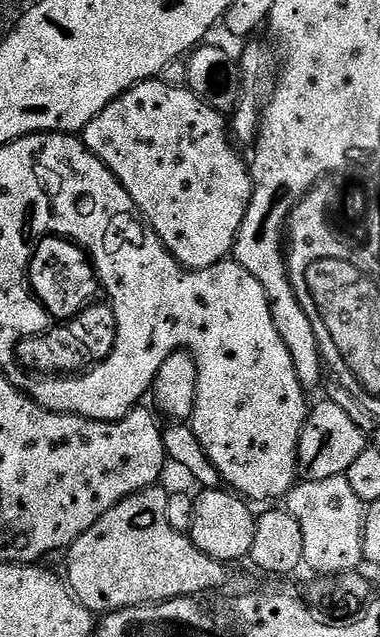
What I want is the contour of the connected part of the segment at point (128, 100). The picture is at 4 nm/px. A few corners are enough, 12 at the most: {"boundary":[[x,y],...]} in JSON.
{"boundary":[[135,85],[84,129],[182,267],[230,258],[253,196],[226,116]]}

